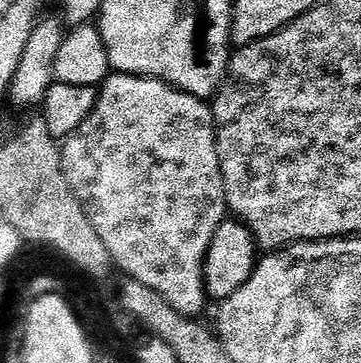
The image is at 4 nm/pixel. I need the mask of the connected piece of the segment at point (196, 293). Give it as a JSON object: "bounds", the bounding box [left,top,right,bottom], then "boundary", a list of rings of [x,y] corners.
{"bounds":[60,72,228,316],"boundary":[[[117,72],[111,73],[110,77],[102,83],[98,90],[98,99],[96,104],[92,108],[92,112],[88,116],[88,120],[84,120],[84,124],[80,124],[80,128],[76,128],[76,132],[69,134],[60,146],[62,152],[62,171],[64,176],[68,180],[70,190],[76,197],[78,197],[78,203],[84,208],[84,212],[88,216],[88,220],[92,224],[92,228],[96,228],[96,236],[100,236],[100,240],[104,240],[104,248],[108,248],[110,253],[111,263],[115,267],[118,266],[123,271],[121,272],[125,277],[135,278],[140,284],[148,284],[148,288],[152,288],[152,292],[160,292],[160,296],[164,296],[164,300],[168,300],[168,304],[172,304],[172,308],[176,308],[176,312],[181,314],[188,314],[191,316],[201,315],[201,310],[208,305],[208,299],[204,293],[204,287],[202,284],[202,265],[206,259],[206,253],[208,252],[208,244],[212,244],[212,236],[216,232],[216,228],[221,222],[227,221],[228,211],[226,208],[226,194],[223,192],[222,173],[220,172],[220,160],[218,159],[218,153],[216,152],[216,136],[214,135],[214,112],[213,109],[203,99],[186,94],[182,90],[175,90],[174,87],[166,85],[164,82],[157,82],[154,78],[140,78],[136,74],[120,74]]]}

